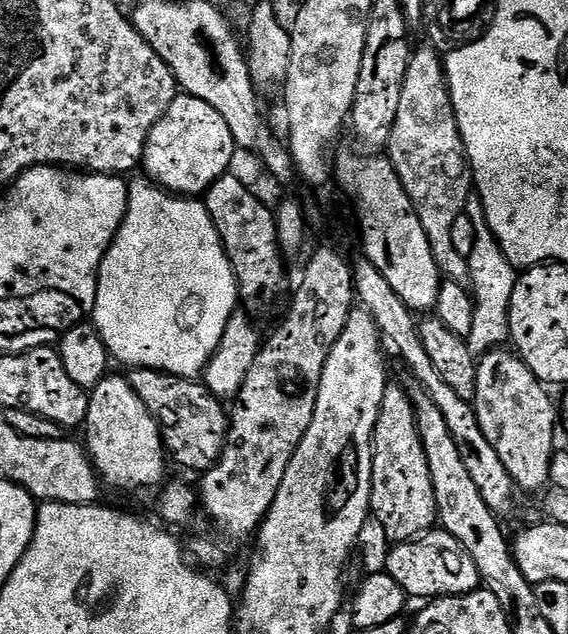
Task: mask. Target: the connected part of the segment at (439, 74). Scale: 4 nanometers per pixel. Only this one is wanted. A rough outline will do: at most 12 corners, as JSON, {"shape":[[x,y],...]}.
{"shape":[[412,53],[386,157],[439,273],[473,192],[444,59]]}

